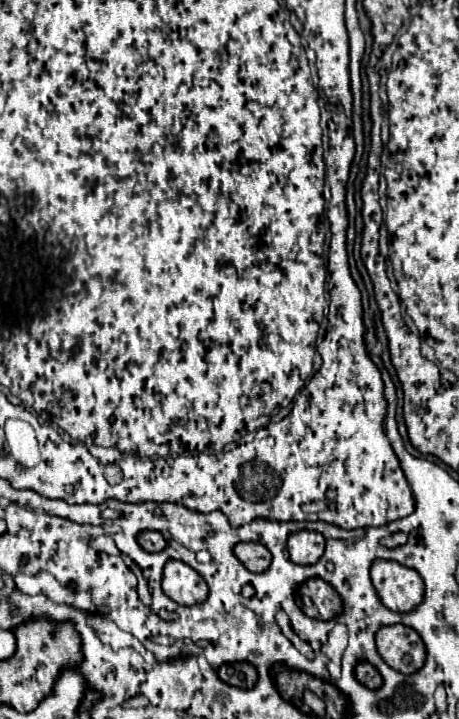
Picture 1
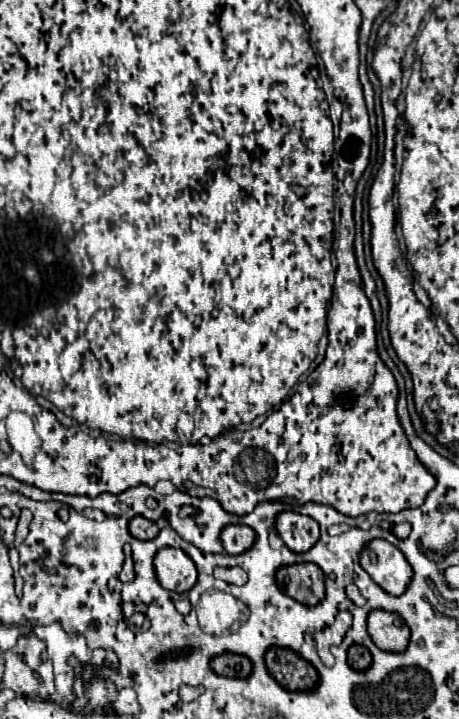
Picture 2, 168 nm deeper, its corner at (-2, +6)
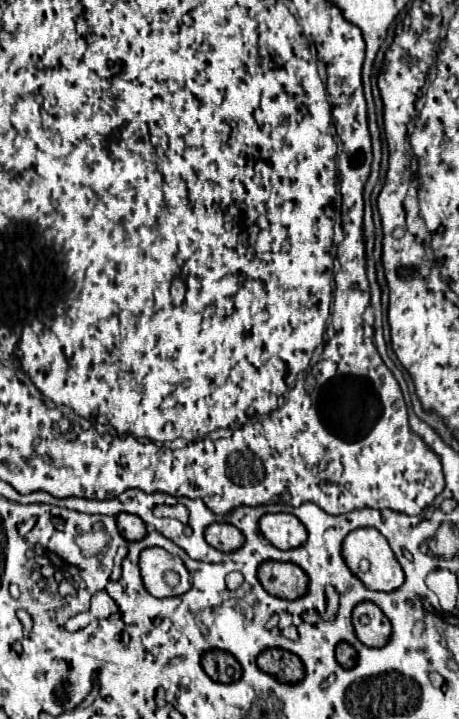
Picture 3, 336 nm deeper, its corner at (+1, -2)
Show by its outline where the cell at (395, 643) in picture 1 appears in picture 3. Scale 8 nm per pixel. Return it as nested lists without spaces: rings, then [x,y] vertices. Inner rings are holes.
[[[362,601],[354,607],[352,625],[356,637],[368,647],[384,647],[392,633],[388,617],[372,601]]]

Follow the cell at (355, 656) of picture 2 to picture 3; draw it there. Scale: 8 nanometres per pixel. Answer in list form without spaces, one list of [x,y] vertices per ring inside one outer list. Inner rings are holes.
[[[338,643],[336,645],[336,661],[344,667],[344,669],[352,669],[356,665],[356,659],[358,659],[358,653],[356,649],[350,645],[350,643]]]

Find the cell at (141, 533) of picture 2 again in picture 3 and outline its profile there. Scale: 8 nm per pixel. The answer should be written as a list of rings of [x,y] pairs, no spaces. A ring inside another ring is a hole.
[[[120,513],[116,517],[116,523],[118,523],[118,529],[120,529],[122,537],[128,539],[128,541],[140,541],[146,535],[146,525],[138,515]]]

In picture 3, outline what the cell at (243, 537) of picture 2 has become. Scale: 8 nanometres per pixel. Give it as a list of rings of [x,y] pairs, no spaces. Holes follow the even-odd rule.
[[[212,523],[212,525],[208,525],[206,541],[212,547],[216,547],[218,551],[226,551],[226,553],[244,545],[242,533],[230,523]]]

